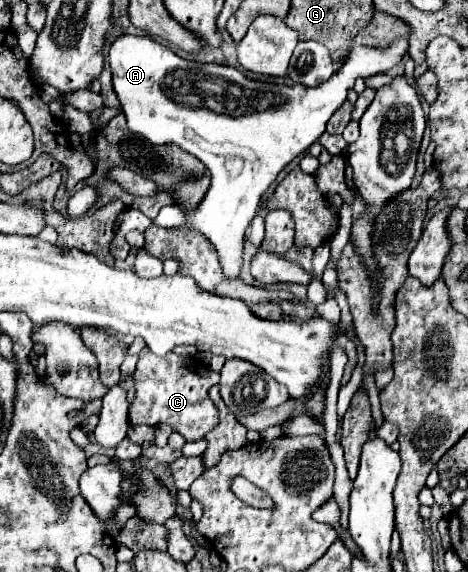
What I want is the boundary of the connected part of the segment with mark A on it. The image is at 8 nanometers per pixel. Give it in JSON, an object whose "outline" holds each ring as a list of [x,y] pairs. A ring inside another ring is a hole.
{"outline":[[[123,34],[119,36],[111,48],[109,48],[109,64],[113,74],[113,90],[121,102],[121,110],[127,118],[127,126],[131,132],[145,136],[153,144],[177,144],[185,152],[197,156],[211,172],[211,184],[207,194],[203,196],[201,204],[193,210],[183,210],[177,206],[165,206],[161,208],[159,216],[154,220],[147,218],[141,210],[129,208],[122,213],[117,236],[125,236],[130,230],[139,230],[144,233],[151,225],[173,228],[173,226],[185,226],[197,228],[205,238],[217,248],[219,264],[225,272],[225,278],[233,280],[241,274],[243,264],[243,244],[245,244],[245,230],[249,222],[255,218],[259,210],[259,200],[265,194],[265,190],[275,182],[277,174],[299,154],[303,154],[317,138],[325,132],[325,124],[331,118],[331,114],[345,102],[347,90],[353,88],[357,76],[373,76],[379,72],[385,72],[393,68],[403,54],[407,52],[407,40],[391,42],[387,50],[369,48],[369,46],[355,46],[351,54],[347,56],[347,62],[331,76],[327,82],[309,88],[309,86],[283,86],[273,82],[261,82],[251,80],[243,76],[237,68],[225,66],[225,64],[203,64],[193,62],[177,56],[167,46],[151,40],[149,36],[133,36]],[[185,100],[195,100],[195,106],[185,104]]]}

